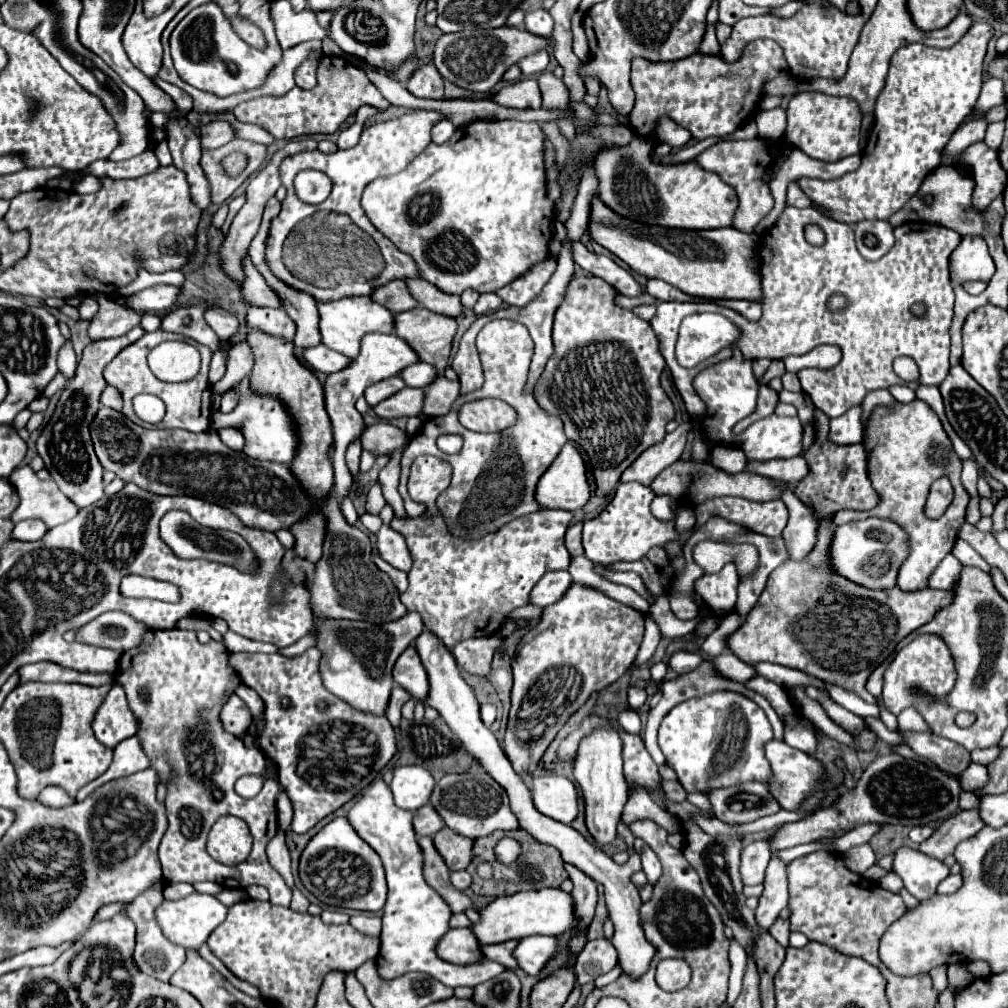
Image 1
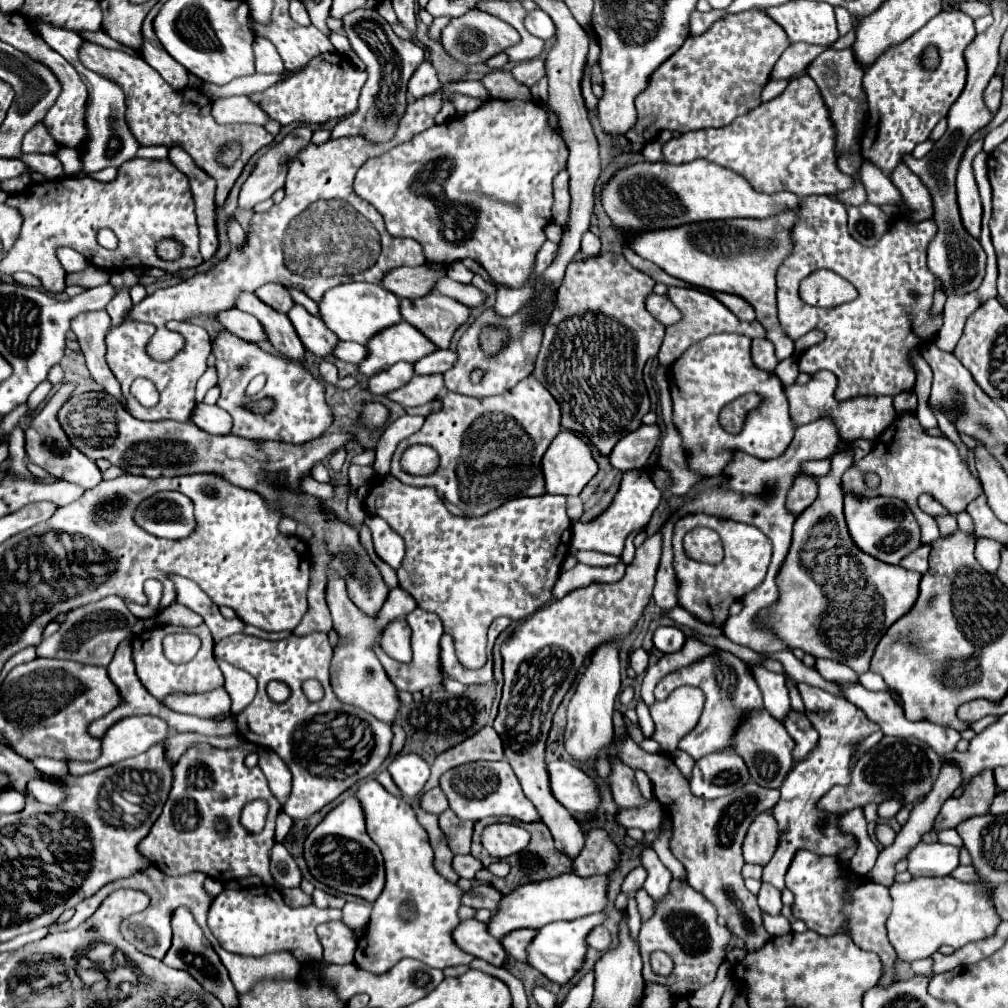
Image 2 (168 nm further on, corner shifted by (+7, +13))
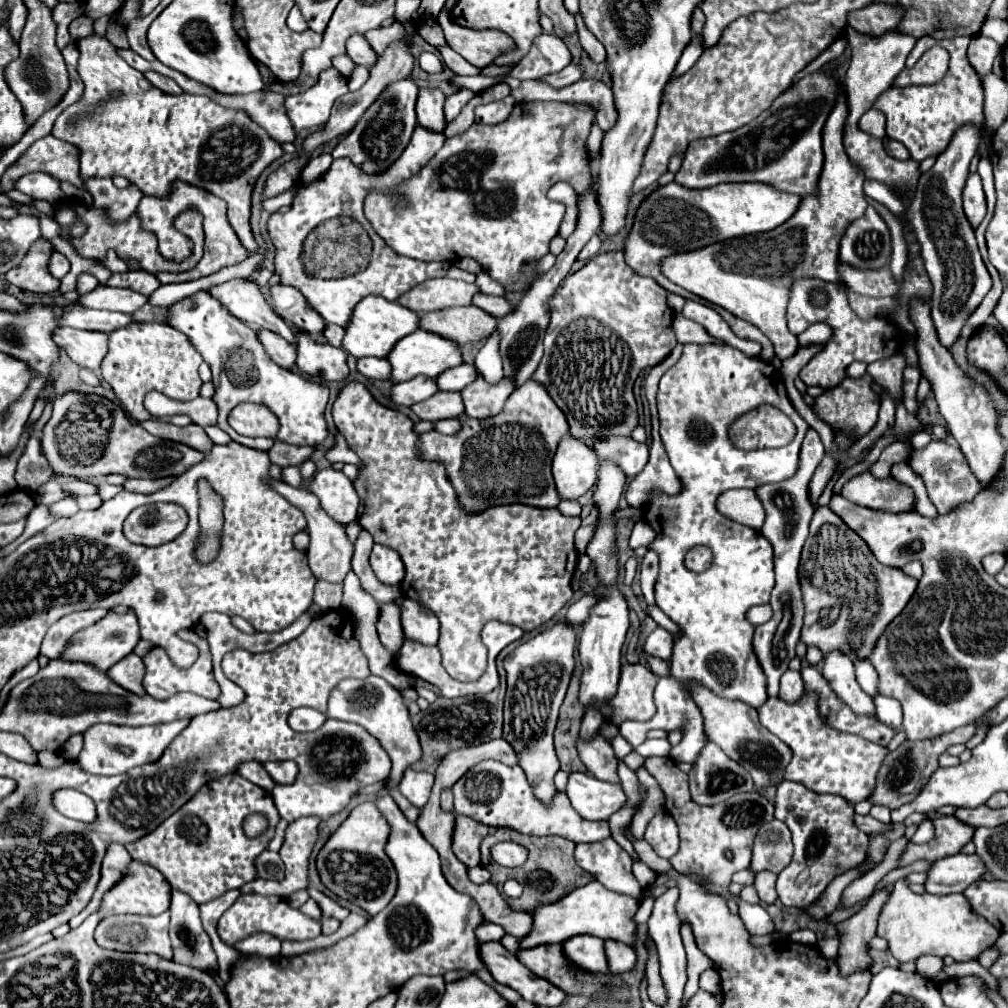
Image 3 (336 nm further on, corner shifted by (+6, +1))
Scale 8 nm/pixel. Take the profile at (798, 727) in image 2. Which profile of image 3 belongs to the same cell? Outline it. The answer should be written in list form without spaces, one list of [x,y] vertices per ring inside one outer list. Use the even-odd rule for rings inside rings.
[[[803,693],[803,697],[789,705],[779,697],[769,697],[759,709],[759,721],[793,751],[793,759],[785,769],[785,779],[799,781],[817,793],[833,793],[849,799],[851,803],[865,801],[873,791],[877,769],[887,755],[887,749],[865,741],[857,735],[837,733],[837,729],[825,727],[817,713],[817,697]]]

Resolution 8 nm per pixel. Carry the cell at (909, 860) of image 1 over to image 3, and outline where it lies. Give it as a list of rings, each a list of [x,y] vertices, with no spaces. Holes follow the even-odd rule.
[[[949,855],[931,865],[925,879],[925,891],[933,895],[963,893],[971,883],[979,881],[985,871],[987,869],[977,855]]]

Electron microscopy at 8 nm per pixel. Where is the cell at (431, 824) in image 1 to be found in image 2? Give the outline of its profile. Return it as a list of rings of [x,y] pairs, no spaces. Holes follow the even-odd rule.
[[[434,787],[432,791],[428,791],[424,797],[422,797],[422,809],[428,811],[428,813],[444,813],[448,809],[448,799],[444,795],[444,791],[440,787]]]

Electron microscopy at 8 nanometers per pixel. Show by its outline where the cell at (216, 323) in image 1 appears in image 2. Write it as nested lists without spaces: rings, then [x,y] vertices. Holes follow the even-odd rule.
[[[236,307],[220,311],[218,319],[220,319],[224,329],[228,329],[230,333],[238,335],[244,341],[260,343],[260,341],[268,339],[268,335],[264,333],[264,327],[260,327],[260,321],[256,317],[252,317],[250,313],[244,313],[244,311],[236,309]]]

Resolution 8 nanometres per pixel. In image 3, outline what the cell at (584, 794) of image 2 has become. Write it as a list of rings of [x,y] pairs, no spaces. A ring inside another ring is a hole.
[[[571,773],[565,793],[571,801],[571,807],[589,821],[609,819],[625,803],[621,785],[597,781],[587,773]]]

